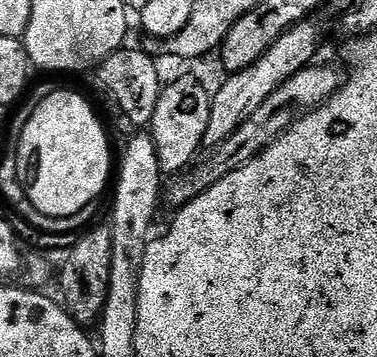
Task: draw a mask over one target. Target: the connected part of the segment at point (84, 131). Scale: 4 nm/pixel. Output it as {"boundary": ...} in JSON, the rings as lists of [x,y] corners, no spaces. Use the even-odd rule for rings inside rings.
{"boundary":[[[53,90],[38,99],[31,122],[23,126],[17,165],[31,206],[50,220],[67,220],[86,211],[108,184],[110,187],[109,136],[92,106],[79,93]]]}

